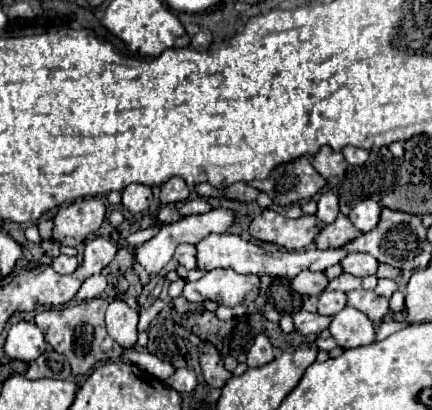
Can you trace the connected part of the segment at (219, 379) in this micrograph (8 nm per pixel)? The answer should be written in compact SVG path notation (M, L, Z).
M206 345L206 347L208 347L208 353L200 355L202 375L210 387L224 387L226 381L232 377L232 373L222 367L218 351L212 345Z

